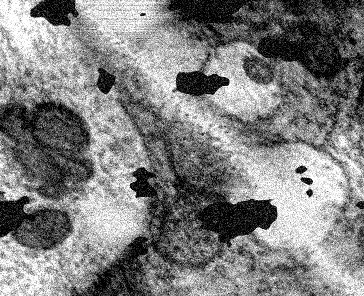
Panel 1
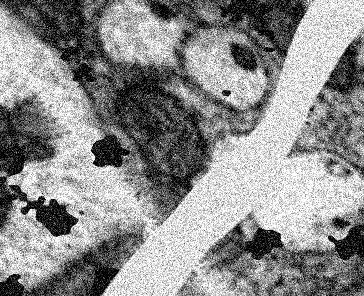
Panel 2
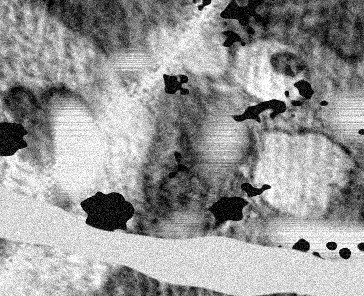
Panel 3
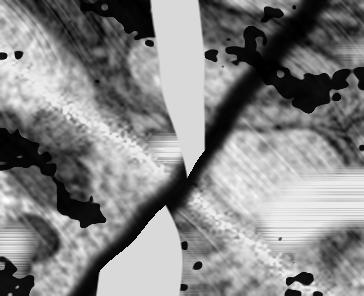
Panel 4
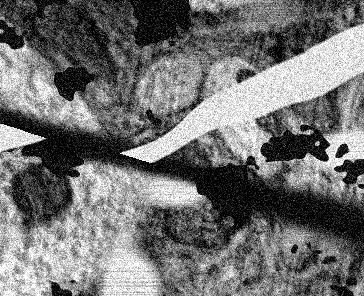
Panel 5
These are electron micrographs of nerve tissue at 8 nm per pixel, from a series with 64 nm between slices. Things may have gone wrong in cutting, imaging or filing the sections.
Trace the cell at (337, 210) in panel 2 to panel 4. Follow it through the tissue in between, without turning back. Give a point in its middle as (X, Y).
(277, 177)

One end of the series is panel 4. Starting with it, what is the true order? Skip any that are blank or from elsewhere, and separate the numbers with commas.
4, 3, 5, 1, 2

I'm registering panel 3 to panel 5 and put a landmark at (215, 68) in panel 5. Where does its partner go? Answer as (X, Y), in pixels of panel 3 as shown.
(245, 50)

